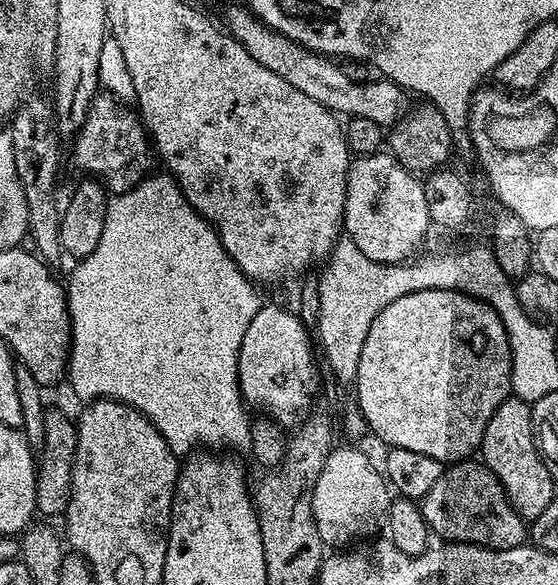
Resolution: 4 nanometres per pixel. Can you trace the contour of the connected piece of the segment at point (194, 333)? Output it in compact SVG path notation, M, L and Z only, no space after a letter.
M148 175L144 180L128 190L112 195L107 202L105 228L101 230L101 242L97 242L97 250L93 254L82 257L79 264L71 272L71 281L66 281L67 313L71 316L71 355L65 373L66 379L71 379L71 388L83 399L119 400L131 408L136 408L145 418L149 418L152 426L165 438L176 457L183 458L196 450L227 450L223 448L251 447L251 426L248 409L239 391L238 352L241 350L242 335L252 322L253 316L261 307L261 300L255 291L256 285L247 279L239 267L229 258L225 246L221 246L219 235L211 227L211 223L184 198L183 192L175 185L170 175Z

